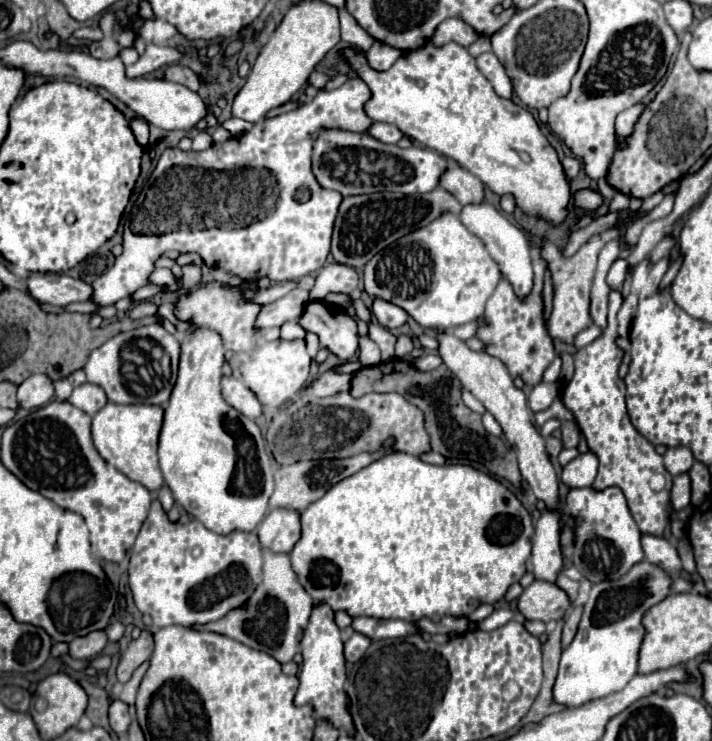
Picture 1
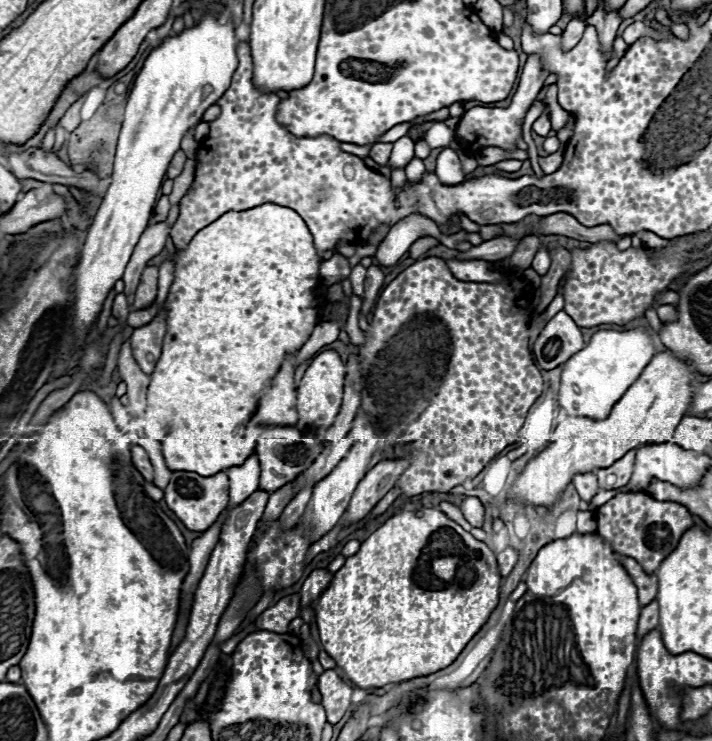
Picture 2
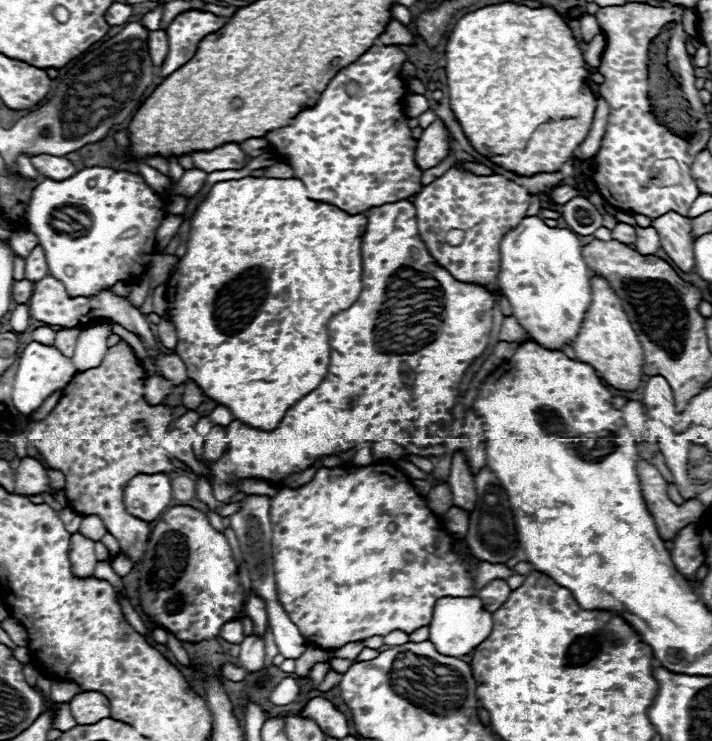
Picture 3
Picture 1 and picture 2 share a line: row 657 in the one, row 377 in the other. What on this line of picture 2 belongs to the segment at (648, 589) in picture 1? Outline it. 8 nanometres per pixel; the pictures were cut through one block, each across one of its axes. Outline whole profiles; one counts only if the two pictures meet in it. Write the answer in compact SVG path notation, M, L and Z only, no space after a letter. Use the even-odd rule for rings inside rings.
M646 328L618 330L598 330L592 334L584 350L576 352L564 366L562 384L558 394L558 404L570 416L586 416L594 420L604 420L612 406L624 396L628 386L636 382L644 366L656 354L656 346Z

